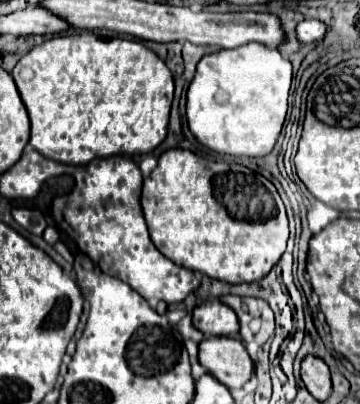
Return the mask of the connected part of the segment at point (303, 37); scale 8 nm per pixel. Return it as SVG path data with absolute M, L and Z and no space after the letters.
M302 20L296 28L298 32L298 40L302 44L310 44L310 42L316 42L320 38L324 38L326 34L326 24L320 22L320 20Z

